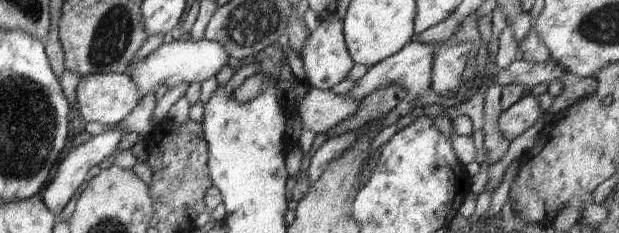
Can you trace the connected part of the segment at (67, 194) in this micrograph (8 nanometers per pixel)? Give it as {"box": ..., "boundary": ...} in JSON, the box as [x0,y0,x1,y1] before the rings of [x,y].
{"box":[43,128,122,216],"boundary":[[[114,128],[114,130],[108,130],[108,132],[104,134],[93,136],[94,138],[92,138],[92,140],[88,140],[88,142],[80,144],[78,148],[74,148],[74,150],[60,162],[56,176],[45,188],[43,194],[44,204],[52,214],[58,216],[62,210],[64,210],[68,202],[72,200],[74,194],[76,194],[76,190],[82,187],[84,180],[88,180],[88,178],[85,178],[85,175],[90,172],[92,166],[99,165],[102,160],[106,160],[108,156],[112,156],[112,154],[118,150],[118,143],[120,138],[122,138],[122,131],[120,128]]]}

